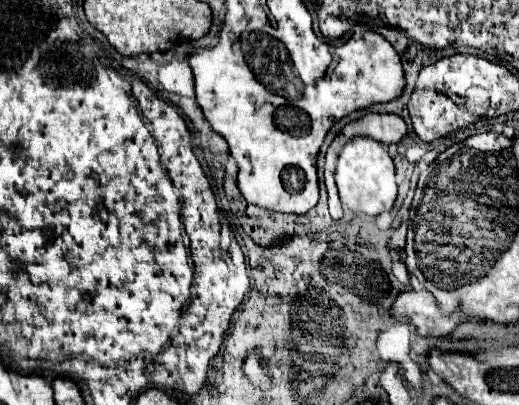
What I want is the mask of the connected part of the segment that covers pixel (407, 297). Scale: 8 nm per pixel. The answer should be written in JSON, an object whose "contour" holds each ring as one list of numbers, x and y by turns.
{"contour":[[427,290,401,292,393,302,389,314,409,318,419,336,435,336,435,338,449,336,453,328,463,320,461,314,457,312,451,316,441,314,439,306,435,304,433,296]]}

